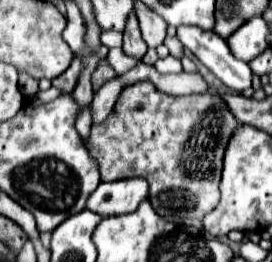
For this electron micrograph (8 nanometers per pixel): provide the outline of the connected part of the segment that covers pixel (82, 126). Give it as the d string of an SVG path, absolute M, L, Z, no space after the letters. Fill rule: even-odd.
M91 103L85 105L83 109L85 109L85 111L81 111L81 115L77 117L77 123L75 123L81 139L85 139L85 137L89 135L89 129L91 129L91 125L93 125L93 121L91 121Z

